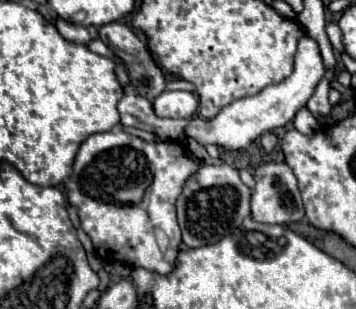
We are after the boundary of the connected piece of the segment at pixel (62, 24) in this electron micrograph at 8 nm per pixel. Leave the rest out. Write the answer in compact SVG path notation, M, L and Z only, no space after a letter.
M56 19L56 29L60 31L60 35L68 41L74 41L74 43L82 43L86 45L88 41L96 39L98 37L98 29L96 27L82 27L82 25L74 25L70 21L64 21L64 19Z

